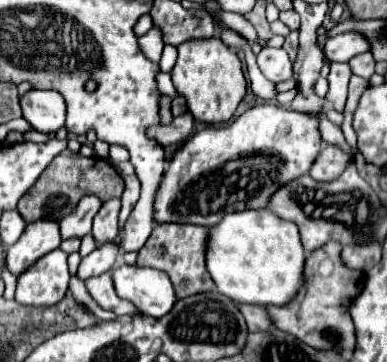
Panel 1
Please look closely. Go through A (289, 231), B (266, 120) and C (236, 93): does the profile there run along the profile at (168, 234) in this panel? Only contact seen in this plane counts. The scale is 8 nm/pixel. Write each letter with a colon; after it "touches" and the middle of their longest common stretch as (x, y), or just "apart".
A: touches (204, 260)
B: touches (181, 223)
C: apart

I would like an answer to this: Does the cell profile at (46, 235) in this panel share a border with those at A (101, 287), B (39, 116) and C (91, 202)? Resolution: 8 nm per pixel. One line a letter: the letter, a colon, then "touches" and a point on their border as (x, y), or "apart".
A: apart
B: apart
C: touches (60, 231)

